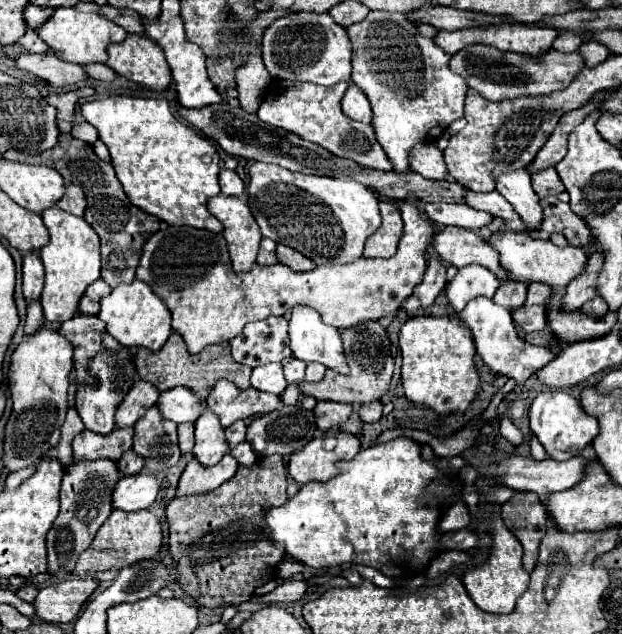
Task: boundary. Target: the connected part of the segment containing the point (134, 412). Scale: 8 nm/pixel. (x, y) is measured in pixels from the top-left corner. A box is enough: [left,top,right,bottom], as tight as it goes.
[115,379,159,429]

